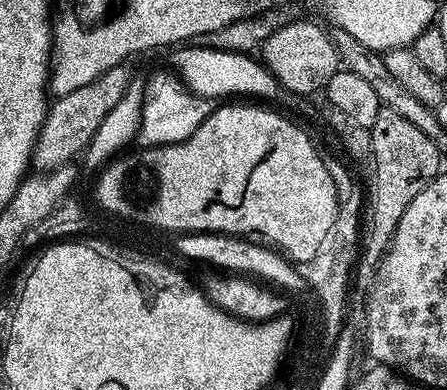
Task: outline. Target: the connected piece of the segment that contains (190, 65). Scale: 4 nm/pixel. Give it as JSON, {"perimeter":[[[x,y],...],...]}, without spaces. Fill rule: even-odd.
{"perimeter":[[[189,44],[178,47],[168,54],[169,65],[182,80],[183,85],[195,95],[208,100],[225,100],[227,96],[243,94],[245,96],[259,96],[262,101],[281,100],[287,96],[277,78],[264,66],[262,61],[252,55],[231,53],[217,50],[203,44]]]}

